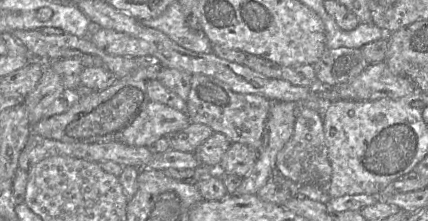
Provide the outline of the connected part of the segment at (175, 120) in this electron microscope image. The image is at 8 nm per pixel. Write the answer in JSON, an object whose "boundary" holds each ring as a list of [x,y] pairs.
{"boundary":[[[149,101],[133,123],[124,130],[119,141],[130,146],[148,146],[190,123],[187,113],[159,102]]]}

